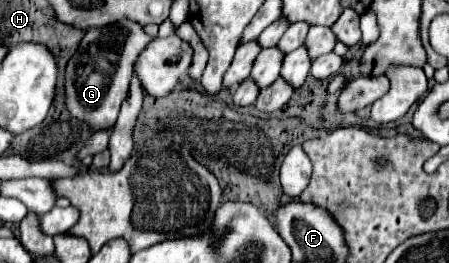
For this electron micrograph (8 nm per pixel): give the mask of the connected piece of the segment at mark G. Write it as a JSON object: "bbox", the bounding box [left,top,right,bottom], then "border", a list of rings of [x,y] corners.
{"bbox":[65,19,151,131],"border":[[[121,19],[119,23],[85,31],[79,49],[69,59],[65,69],[65,107],[69,115],[81,123],[87,123],[93,131],[111,129],[123,99],[129,93],[133,63],[149,41],[151,35],[143,31],[143,25],[131,19]]]}

